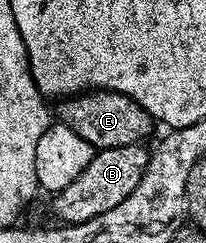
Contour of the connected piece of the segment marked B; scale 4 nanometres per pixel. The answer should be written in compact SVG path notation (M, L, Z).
M140 144L137 146L122 146L121 148L105 148L95 150L93 160L89 160L89 165L73 184L66 188L61 188L53 195L55 202L55 214L60 223L70 224L72 222L84 222L93 220L93 216L101 216L101 212L109 212L109 208L117 208L137 184L145 176L145 168L149 164L151 155L148 147Z

